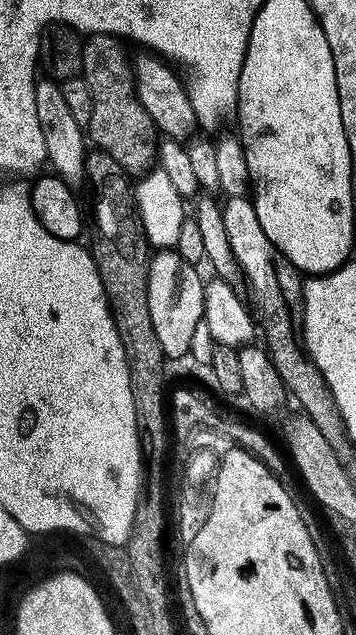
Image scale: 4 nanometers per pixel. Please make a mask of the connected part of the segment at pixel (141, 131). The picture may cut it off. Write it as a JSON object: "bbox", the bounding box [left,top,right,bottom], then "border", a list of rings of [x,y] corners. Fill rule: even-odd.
{"bbox":[81,34,157,176],"border":[[[93,34],[84,41],[83,72],[81,76],[89,84],[89,92],[93,96],[93,116],[91,117],[91,124],[89,127],[89,138],[92,143],[95,141],[94,145],[98,147],[98,149],[109,152],[109,156],[113,156],[113,160],[117,160],[117,164],[121,164],[121,168],[125,168],[128,175],[139,176],[152,169],[153,163],[156,161],[157,131],[155,126],[151,123],[149,114],[146,112],[145,108],[142,107],[141,103],[139,103],[138,93],[135,91],[135,74],[132,70],[132,59],[129,56],[127,58],[127,50],[122,45],[126,46],[118,37],[110,34]]]}

